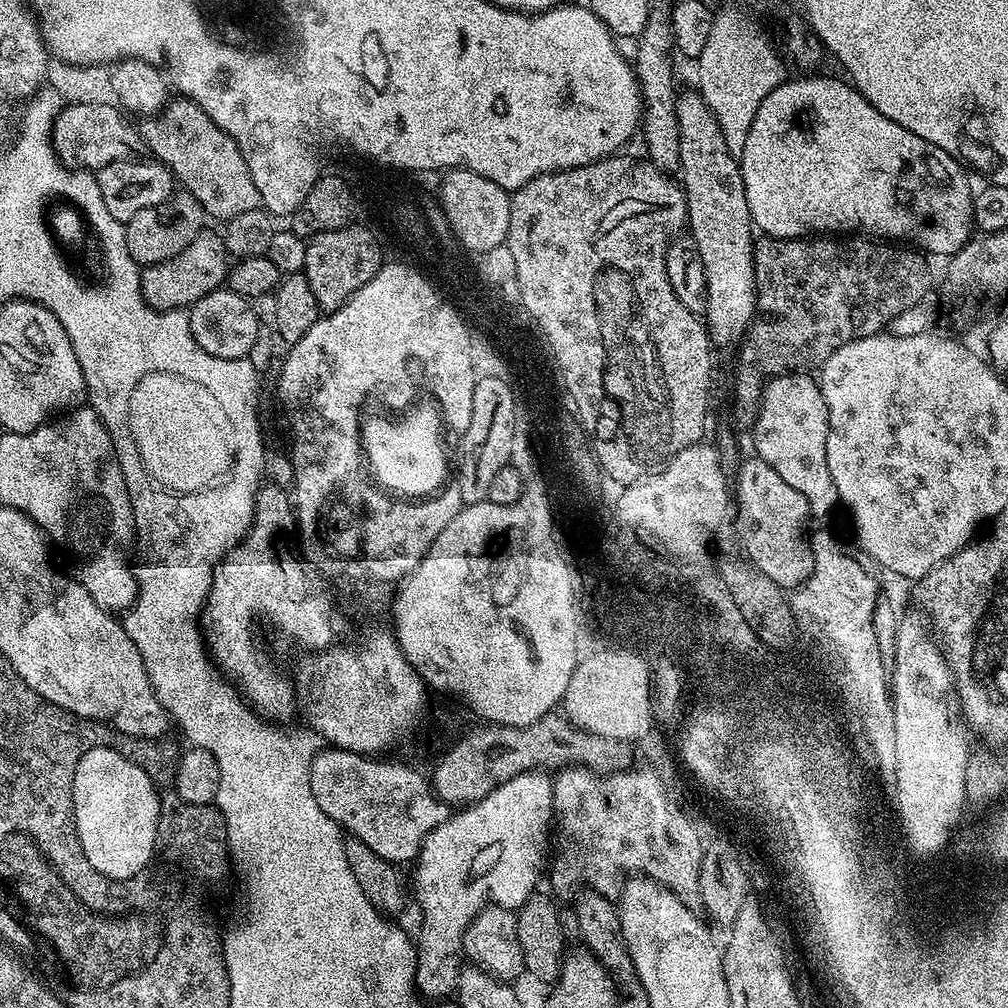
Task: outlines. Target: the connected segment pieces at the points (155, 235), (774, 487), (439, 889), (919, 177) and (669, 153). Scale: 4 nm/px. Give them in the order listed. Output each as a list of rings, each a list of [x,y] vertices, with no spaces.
[[[186,191],[173,194],[169,200],[158,206],[138,210],[138,214],[134,214],[134,218],[127,220],[124,225],[130,258],[141,266],[166,262],[174,258],[174,254],[182,254],[182,250],[186,250],[186,246],[190,246],[190,242],[194,242],[194,238],[205,231],[204,223],[204,207]]]
[[[749,456],[736,472],[736,484],[734,480],[734,512],[736,508],[740,544],[760,576],[772,579],[785,590],[795,590],[812,569],[808,503],[794,486],[789,486],[768,463],[762,462],[760,456]]]
[[[533,770],[523,772],[514,778],[510,778],[505,784],[500,784],[486,798],[477,800],[475,804],[470,804],[459,809],[457,814],[449,815],[446,822],[442,822],[432,833],[424,840],[420,847],[420,855],[414,861],[416,867],[416,900],[420,903],[420,940],[418,936],[418,947],[416,949],[416,986],[421,997],[429,996],[432,1000],[440,1000],[443,996],[450,997],[457,991],[460,971],[462,969],[462,953],[464,952],[464,931],[468,924],[489,902],[498,908],[510,908],[518,910],[529,900],[537,891],[536,883],[540,880],[540,871],[545,871],[546,861],[550,856],[550,836],[548,840],[548,831],[554,828],[554,813],[552,811],[552,781],[553,777],[544,770]]]
[[[800,74],[797,75],[797,80],[785,79],[764,98],[761,106],[758,107],[758,114],[750,125],[746,146],[743,147],[743,153],[739,159],[742,182],[746,186],[746,206],[752,215],[753,225],[759,231],[761,228],[765,237],[778,240],[808,238],[813,234],[852,234],[855,233],[852,231],[857,228],[860,231],[857,233],[868,238],[887,238],[892,242],[907,242],[929,257],[949,258],[962,250],[964,244],[974,236],[972,222],[974,188],[973,185],[968,185],[968,180],[964,177],[965,169],[960,161],[946,154],[946,150],[926,142],[926,138],[918,138],[918,134],[906,130],[906,126],[898,126],[898,122],[890,122],[890,118],[886,118],[886,114],[878,111],[858,89],[852,87],[847,79],[835,80],[832,76],[820,75]]]
[[[653,3],[642,32],[636,38],[634,67],[644,97],[641,133],[648,148],[647,157],[661,171],[675,171],[680,164],[680,127],[677,122],[676,98],[672,56],[675,44],[672,36],[671,13],[667,3]]]

